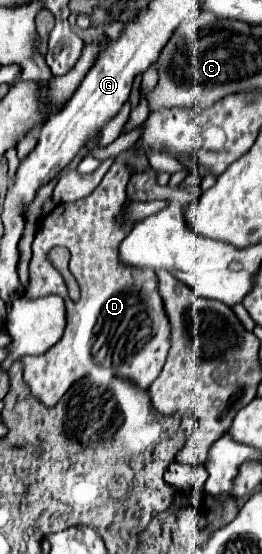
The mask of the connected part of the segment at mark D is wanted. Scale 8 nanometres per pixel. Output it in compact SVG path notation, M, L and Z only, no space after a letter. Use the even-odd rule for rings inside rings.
M115 160L95 192L83 200L57 204L55 210L43 220L33 240L33 260L29 264L31 284L25 292L29 298L59 294L67 304L67 328L63 338L41 356L25 356L23 372L33 396L45 406L55 406L69 386L85 376L85 362L97 356L99 346L109 344L111 362L115 362L115 374L119 378L133 380L141 388L149 388L159 376L169 346L171 326L163 300L157 290L157 276L151 268L133 268L119 260L119 244L133 228L133 222L123 222L123 210L129 206L125 186L131 178L131 170L125 162ZM63 246L71 252L69 270L81 286L81 300L69 300L67 286L59 270L47 260L51 248Z

